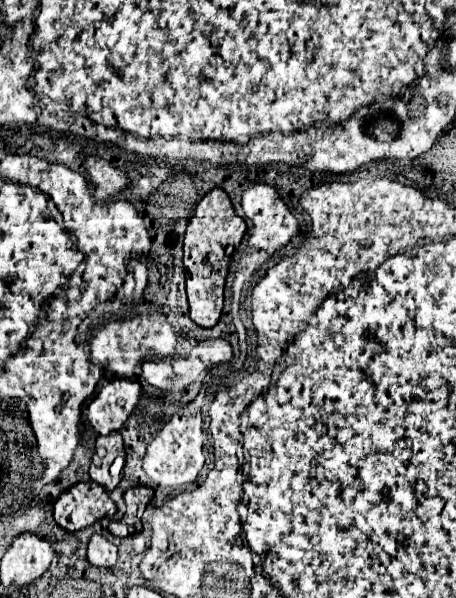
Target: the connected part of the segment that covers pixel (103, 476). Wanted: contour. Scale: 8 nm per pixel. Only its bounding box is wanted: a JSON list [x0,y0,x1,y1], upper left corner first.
[90,432,126,492]

